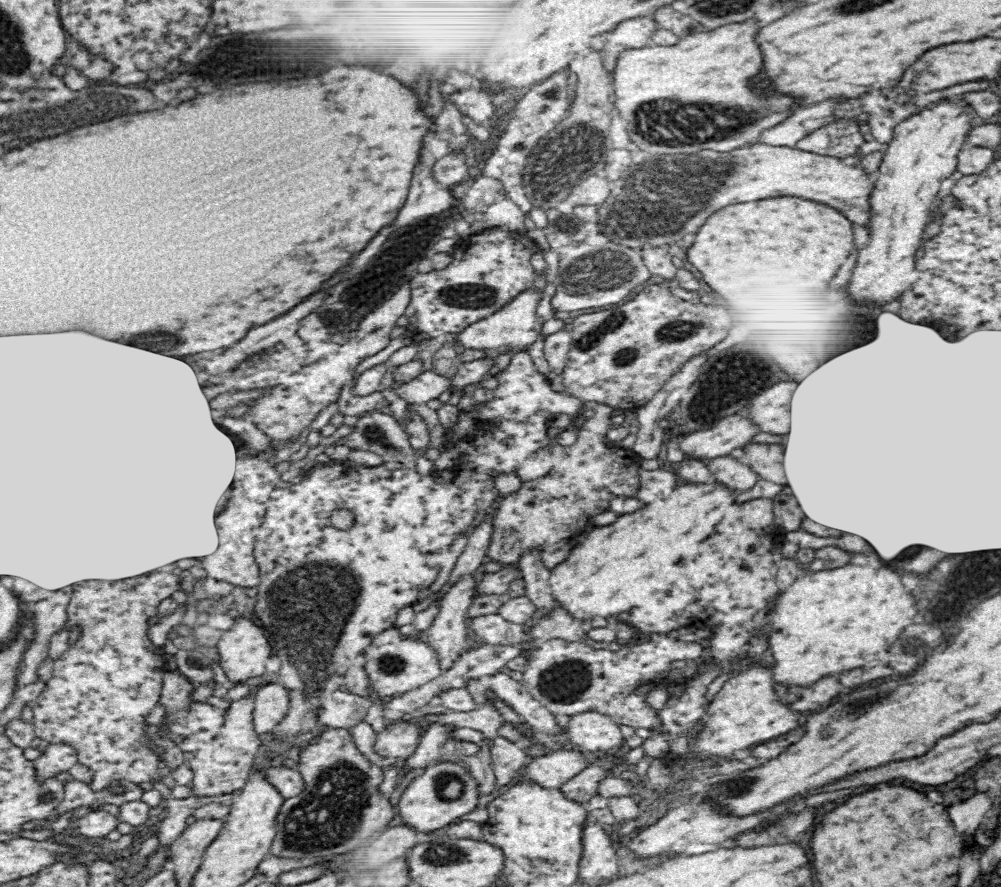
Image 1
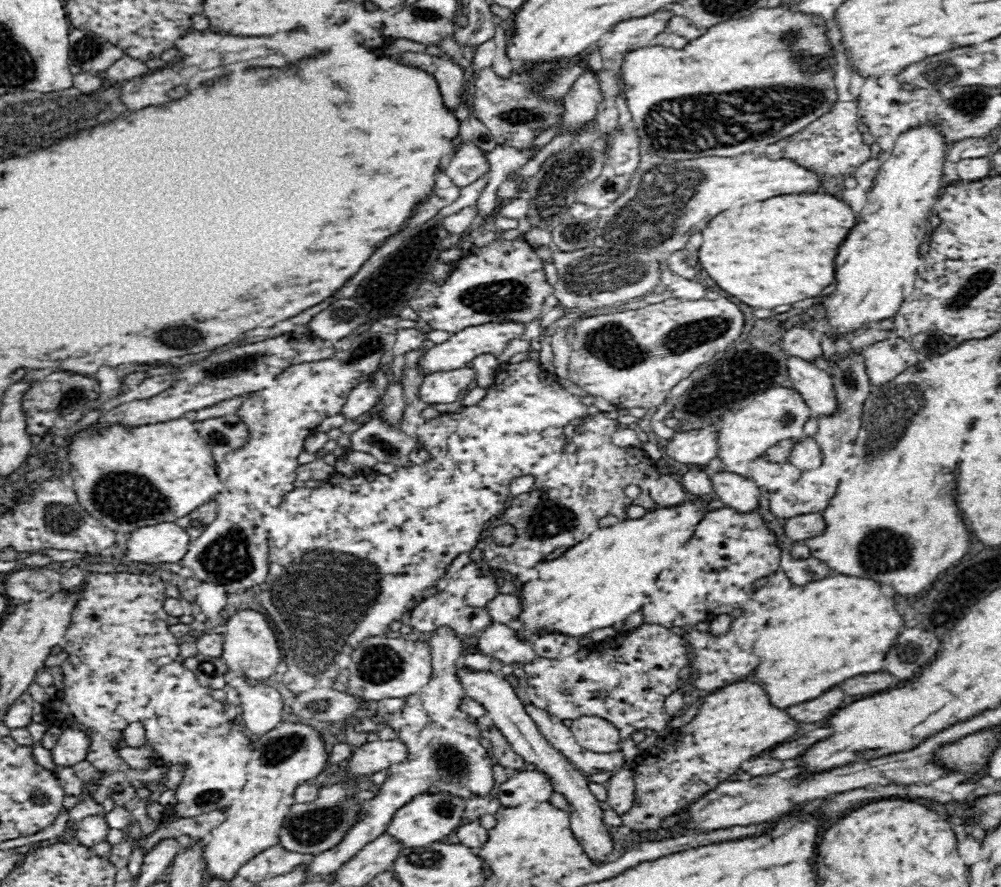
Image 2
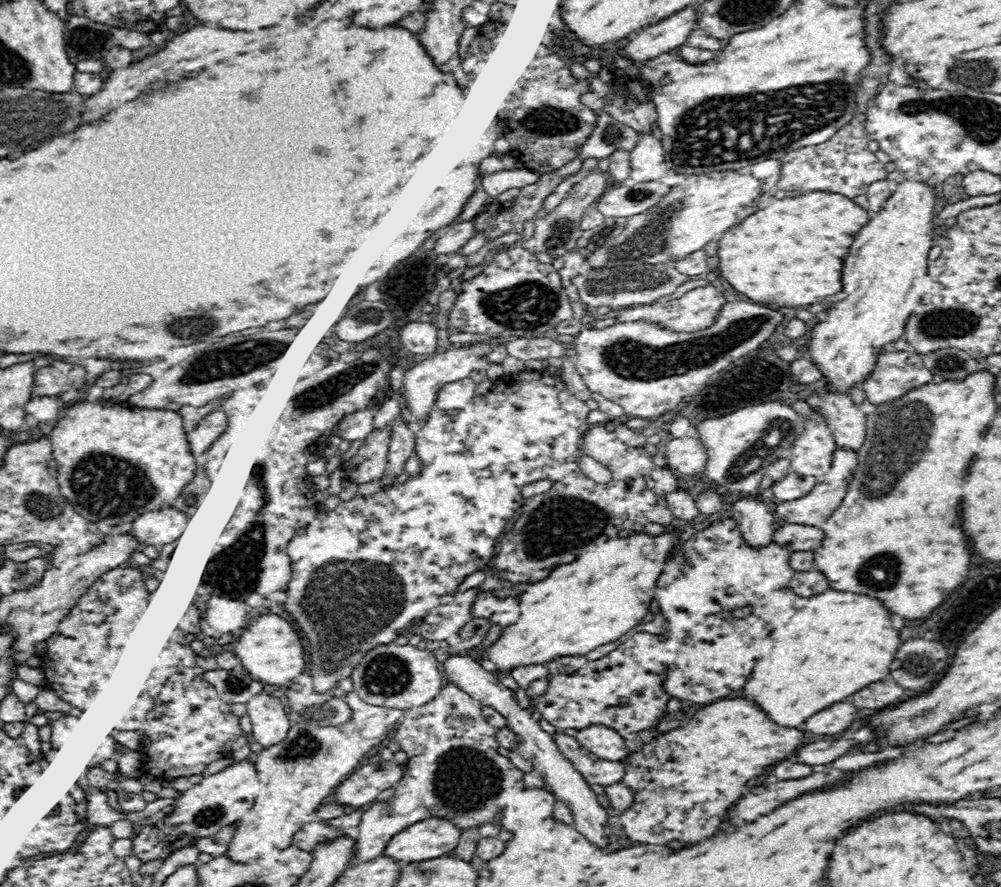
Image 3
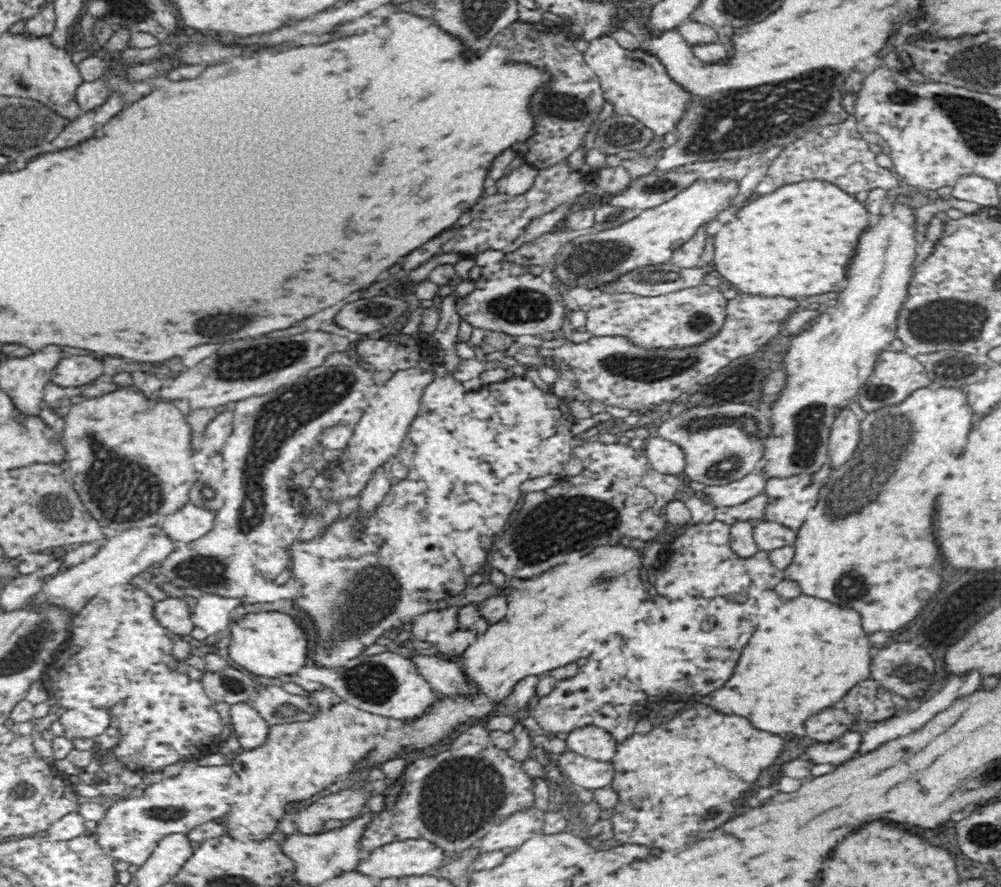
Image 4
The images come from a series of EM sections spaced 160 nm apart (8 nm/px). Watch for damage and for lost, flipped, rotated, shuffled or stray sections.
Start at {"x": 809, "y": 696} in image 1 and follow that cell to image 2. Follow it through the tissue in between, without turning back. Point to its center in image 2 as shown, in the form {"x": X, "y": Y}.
{"x": 813, "y": 711}

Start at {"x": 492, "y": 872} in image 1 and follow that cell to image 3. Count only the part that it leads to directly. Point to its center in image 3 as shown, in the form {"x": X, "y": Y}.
{"x": 443, "y": 880}

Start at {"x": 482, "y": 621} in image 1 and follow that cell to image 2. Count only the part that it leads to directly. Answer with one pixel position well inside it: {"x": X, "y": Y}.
{"x": 500, "y": 641}

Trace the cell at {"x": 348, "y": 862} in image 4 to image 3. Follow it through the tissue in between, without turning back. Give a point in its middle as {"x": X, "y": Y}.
{"x": 330, "y": 859}

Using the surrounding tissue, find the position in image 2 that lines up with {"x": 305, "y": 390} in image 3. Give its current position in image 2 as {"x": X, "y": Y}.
{"x": 296, "y": 385}

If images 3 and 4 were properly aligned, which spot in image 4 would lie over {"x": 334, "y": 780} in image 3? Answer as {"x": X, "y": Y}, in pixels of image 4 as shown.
{"x": 321, "y": 784}

